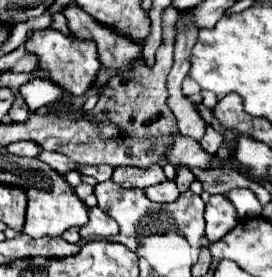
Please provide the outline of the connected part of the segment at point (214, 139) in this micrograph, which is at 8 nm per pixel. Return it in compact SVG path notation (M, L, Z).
M207 125L207 131L205 131L205 135L203 135L203 139L199 143L207 153L217 153L221 141L223 141L223 135L219 131L215 131L211 125Z

